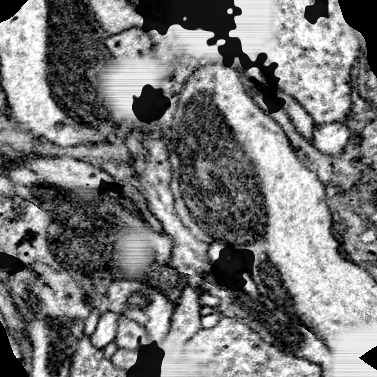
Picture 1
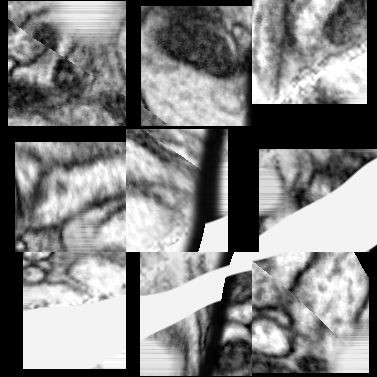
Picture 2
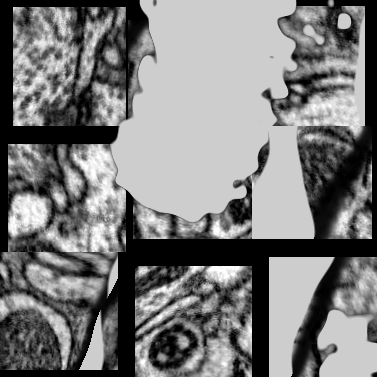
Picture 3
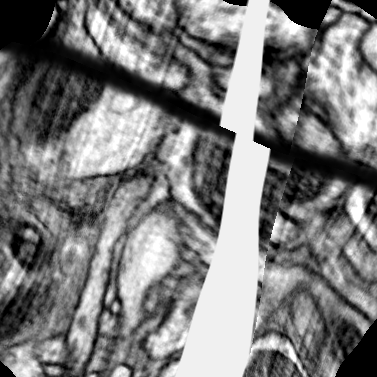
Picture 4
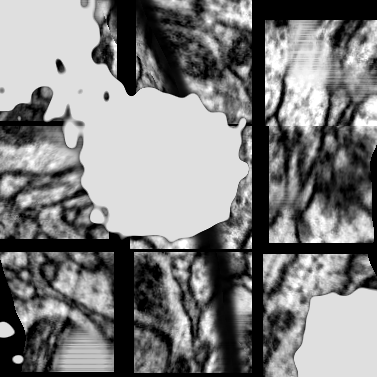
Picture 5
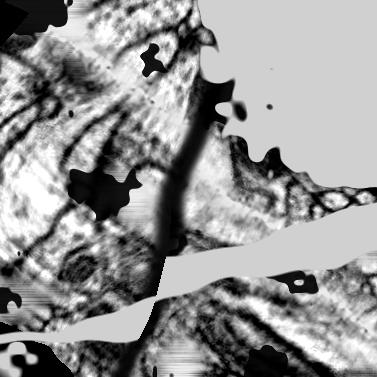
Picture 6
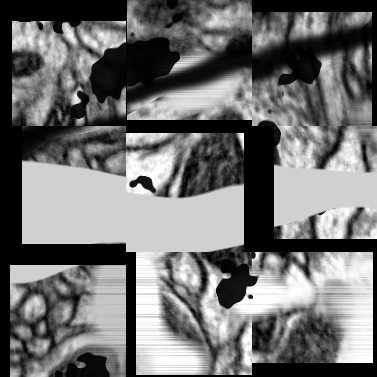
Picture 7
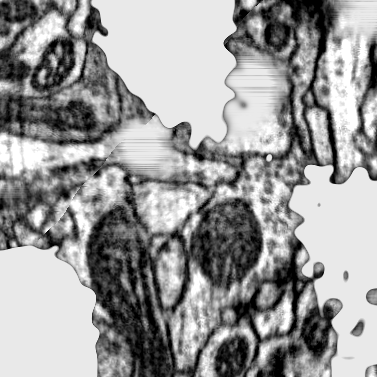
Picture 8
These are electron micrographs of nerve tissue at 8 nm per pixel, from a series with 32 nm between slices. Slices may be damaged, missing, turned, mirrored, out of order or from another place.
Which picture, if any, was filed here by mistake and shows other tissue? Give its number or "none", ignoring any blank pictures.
1

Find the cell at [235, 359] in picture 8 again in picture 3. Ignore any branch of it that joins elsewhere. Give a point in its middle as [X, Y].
[238, 204]

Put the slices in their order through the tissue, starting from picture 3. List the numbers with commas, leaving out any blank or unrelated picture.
3, 4, 2, 5, 7, 6, 8

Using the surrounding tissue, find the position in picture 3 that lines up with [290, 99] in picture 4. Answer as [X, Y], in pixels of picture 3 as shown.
[114, 83]

